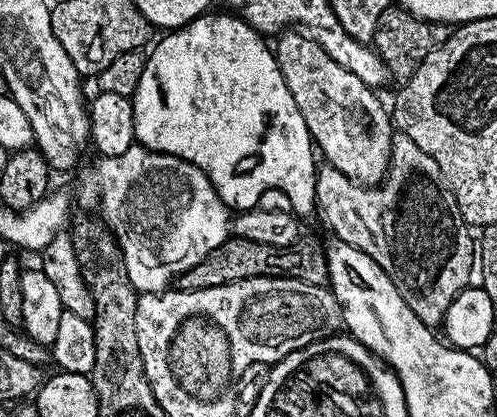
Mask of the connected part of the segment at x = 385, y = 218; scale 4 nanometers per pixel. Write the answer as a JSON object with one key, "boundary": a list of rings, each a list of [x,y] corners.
{"boundary":[[[398,135],[393,142],[393,156],[389,159],[389,173],[379,186],[358,184],[347,178],[339,170],[328,166],[317,170],[317,208],[325,215],[329,228],[336,239],[343,244],[355,246],[367,253],[395,282],[403,302],[415,310],[419,319],[430,326],[442,323],[455,298],[461,291],[470,287],[469,275],[475,272],[475,240],[469,237],[470,225],[465,223],[457,205],[455,194],[445,181],[445,175],[439,170],[439,162],[431,154],[423,154],[415,142],[406,136]]]}

